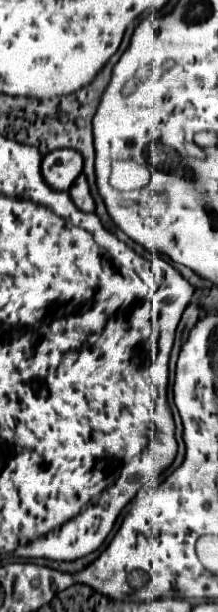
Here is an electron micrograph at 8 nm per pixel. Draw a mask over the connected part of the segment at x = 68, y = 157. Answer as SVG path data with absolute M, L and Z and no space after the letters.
M54 150L42 160L42 176L54 190L70 190L74 178L82 172L82 154L76 150Z

